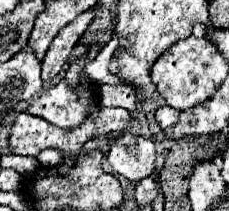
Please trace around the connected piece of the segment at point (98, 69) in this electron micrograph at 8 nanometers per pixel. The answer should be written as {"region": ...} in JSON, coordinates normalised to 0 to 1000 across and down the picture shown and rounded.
{"region":[[[493,166],[485,194],[450,213],[432,270],[371,318],[371,346],[389,346],[389,365],[406,365],[406,384],[424,384],[432,403],[520,403],[537,393],[511,355],[485,351],[472,360],[476,289],[485,289],[493,242],[520,223],[520,194],[528,194],[528,175],[520,175],[520,166]]]}

